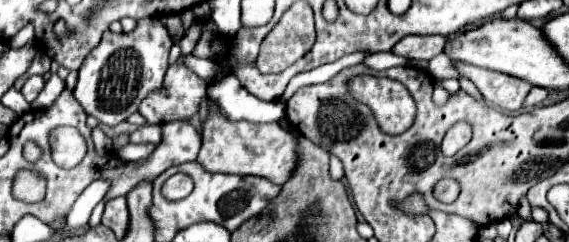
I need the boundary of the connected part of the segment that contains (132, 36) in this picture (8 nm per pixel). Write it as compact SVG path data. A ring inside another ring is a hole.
M140 19L136 29L128 35L106 31L100 45L86 57L78 71L74 89L76 101L82 109L104 125L118 125L138 111L142 99L162 85L168 69L168 49L172 39L160 19Z

